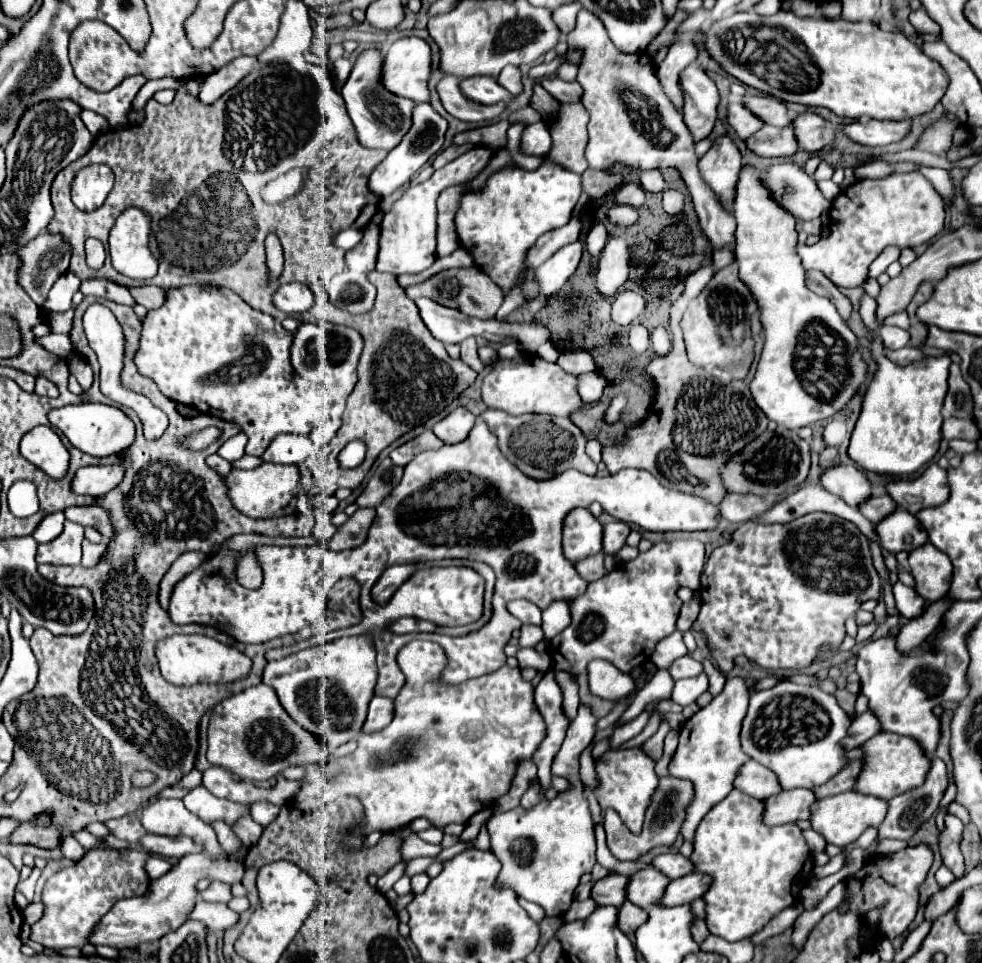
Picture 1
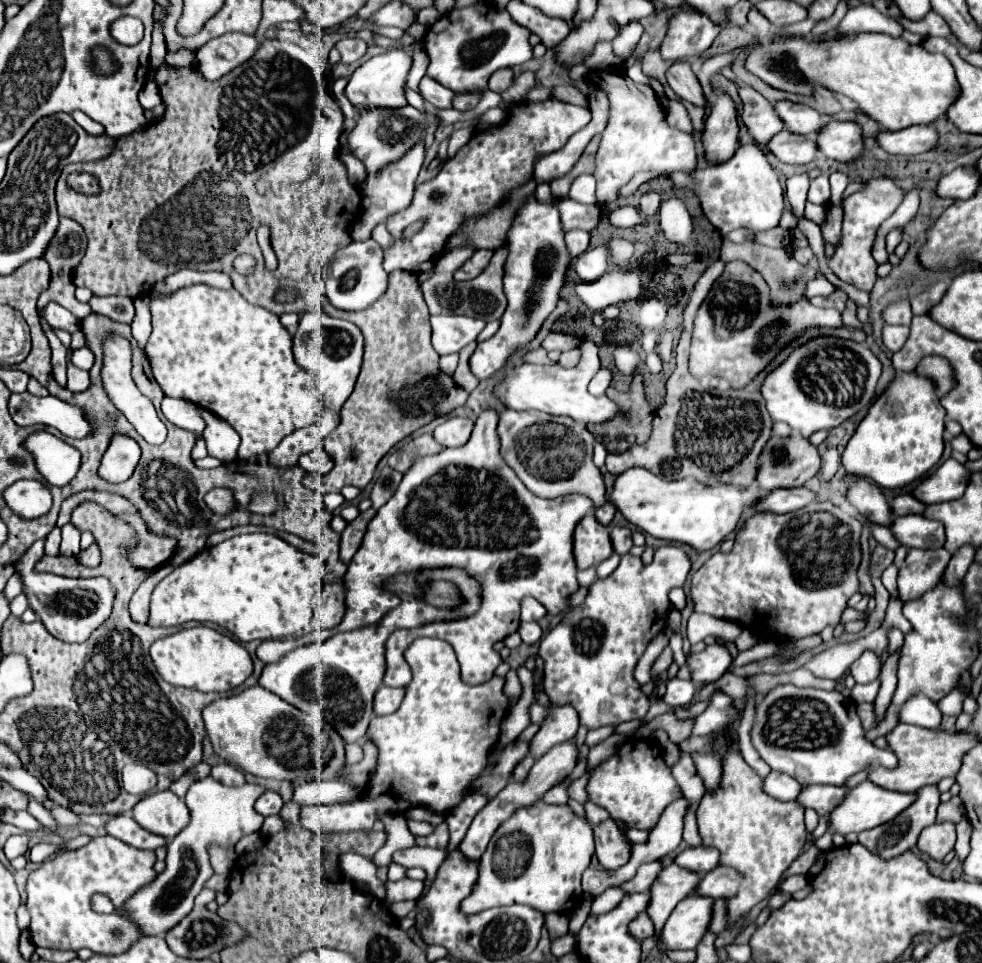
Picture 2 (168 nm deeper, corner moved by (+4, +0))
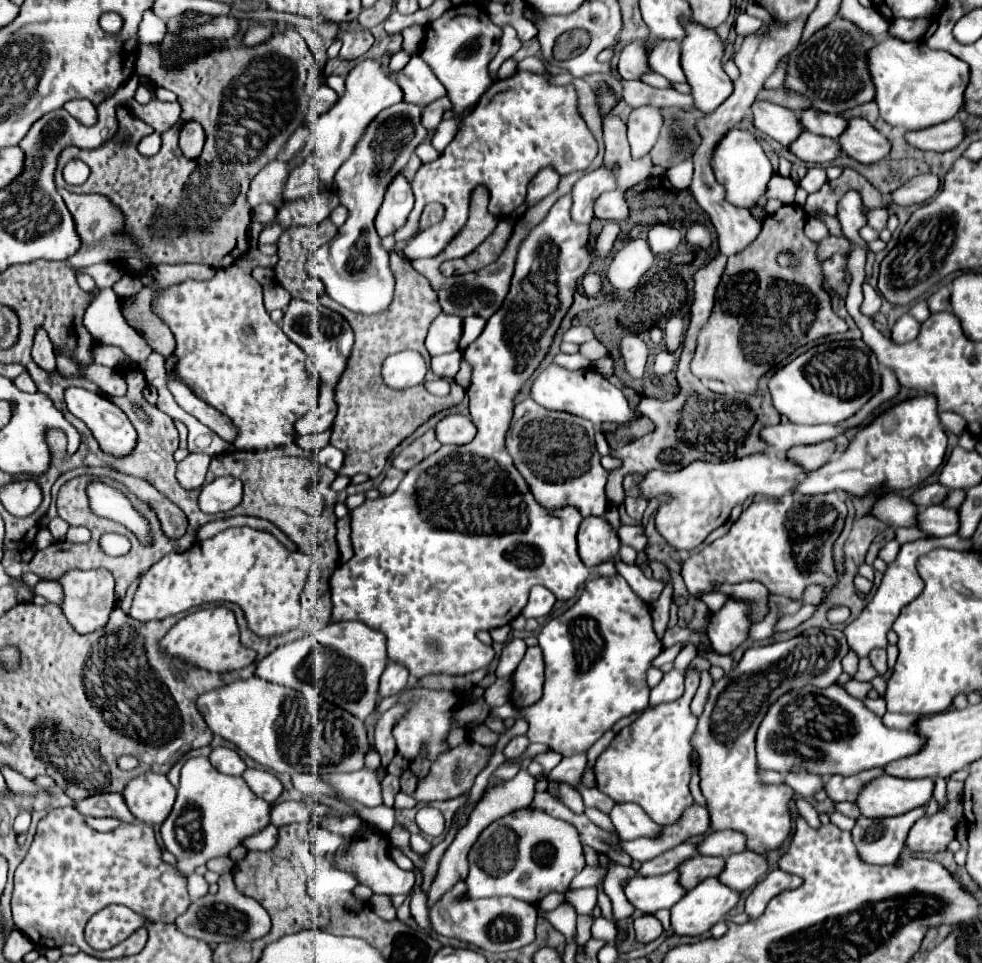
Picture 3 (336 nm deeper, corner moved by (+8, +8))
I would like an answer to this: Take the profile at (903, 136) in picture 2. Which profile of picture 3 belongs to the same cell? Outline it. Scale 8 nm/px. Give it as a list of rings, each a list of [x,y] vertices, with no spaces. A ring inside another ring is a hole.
[[[952,118],[948,122],[942,122],[942,124],[930,126],[930,128],[906,132],[904,138],[914,148],[946,152],[946,150],[952,150],[964,138],[964,126],[960,120]]]

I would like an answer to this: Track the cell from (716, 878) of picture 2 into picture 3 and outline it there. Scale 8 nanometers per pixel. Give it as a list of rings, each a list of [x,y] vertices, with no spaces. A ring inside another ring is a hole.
[[[744,850],[740,854],[732,854],[726,858],[724,870],[720,872],[720,882],[728,884],[730,888],[736,888],[736,892],[748,890],[762,874],[766,872],[766,858]]]

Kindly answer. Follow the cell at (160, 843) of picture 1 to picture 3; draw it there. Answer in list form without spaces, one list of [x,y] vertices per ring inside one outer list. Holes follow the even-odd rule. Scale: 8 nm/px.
[[[96,794],[90,798],[84,798],[76,802],[76,810],[82,816],[94,816],[94,818],[116,818],[124,824],[132,824],[136,818],[128,810],[122,794]]]

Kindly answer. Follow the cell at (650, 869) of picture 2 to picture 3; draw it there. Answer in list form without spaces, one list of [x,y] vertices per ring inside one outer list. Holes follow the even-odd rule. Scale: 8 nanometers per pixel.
[[[680,844],[676,848],[662,852],[660,856],[656,856],[652,860],[642,862],[638,874],[640,876],[658,876],[658,874],[664,874],[664,872],[672,872],[674,868],[678,868],[680,862],[684,862],[686,858],[692,858],[694,854],[696,854],[694,844]]]

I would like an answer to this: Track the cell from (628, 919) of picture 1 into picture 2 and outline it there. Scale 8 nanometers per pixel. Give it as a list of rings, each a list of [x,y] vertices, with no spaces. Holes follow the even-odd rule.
[[[648,914],[644,916],[638,916],[632,924],[630,924],[630,934],[638,940],[644,940],[644,938],[652,938],[654,936],[654,924],[650,920]]]

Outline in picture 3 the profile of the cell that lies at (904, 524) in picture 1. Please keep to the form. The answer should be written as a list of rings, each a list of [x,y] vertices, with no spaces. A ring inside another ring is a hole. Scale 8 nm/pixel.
[[[928,506],[916,514],[918,528],[930,536],[930,538],[940,538],[940,536],[950,536],[958,532],[958,510],[952,508],[942,508],[942,506]]]

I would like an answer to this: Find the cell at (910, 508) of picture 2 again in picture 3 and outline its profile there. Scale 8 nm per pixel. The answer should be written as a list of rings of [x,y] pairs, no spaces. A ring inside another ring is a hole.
[[[928,484],[928,486],[922,486],[922,488],[914,490],[910,500],[918,508],[926,508],[926,506],[932,506],[932,504],[940,504],[944,500],[946,492],[948,492],[948,488],[944,488],[942,484]]]

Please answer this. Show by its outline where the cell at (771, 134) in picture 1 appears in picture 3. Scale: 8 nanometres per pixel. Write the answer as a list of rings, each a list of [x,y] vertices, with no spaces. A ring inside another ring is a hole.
[[[802,132],[790,146],[788,150],[798,156],[804,162],[812,162],[812,164],[824,164],[824,162],[832,162],[838,152],[840,146],[836,140],[826,138],[826,136],[816,136],[812,132]]]

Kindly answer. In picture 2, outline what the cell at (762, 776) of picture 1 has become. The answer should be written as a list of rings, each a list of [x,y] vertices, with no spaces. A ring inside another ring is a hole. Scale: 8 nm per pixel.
[[[770,772],[764,778],[764,790],[770,796],[776,796],[778,800],[796,800],[798,794],[802,792],[802,788],[804,786],[796,778],[782,774],[782,772]]]

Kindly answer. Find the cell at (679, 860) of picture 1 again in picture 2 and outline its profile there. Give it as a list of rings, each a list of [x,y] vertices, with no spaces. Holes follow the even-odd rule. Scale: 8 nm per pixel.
[[[696,846],[696,848],[688,848],[682,854],[678,854],[678,858],[674,862],[680,864],[682,868],[704,874],[704,872],[710,872],[712,868],[720,866],[720,852],[712,846]]]

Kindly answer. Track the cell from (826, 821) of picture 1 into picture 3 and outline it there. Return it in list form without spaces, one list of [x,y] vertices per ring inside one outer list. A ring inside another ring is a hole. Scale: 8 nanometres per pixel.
[[[888,774],[870,780],[856,798],[856,806],[862,816],[868,818],[884,818],[898,816],[912,808],[924,806],[930,802],[934,790],[932,778],[920,780],[902,780],[892,778]]]

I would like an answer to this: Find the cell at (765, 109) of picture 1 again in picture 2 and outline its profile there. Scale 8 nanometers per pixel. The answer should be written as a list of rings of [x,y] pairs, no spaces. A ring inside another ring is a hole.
[[[776,102],[774,104],[776,114],[784,118],[786,130],[794,134],[818,134],[828,122],[828,116],[818,114],[814,108],[804,106],[804,104],[794,104],[794,102]]]

